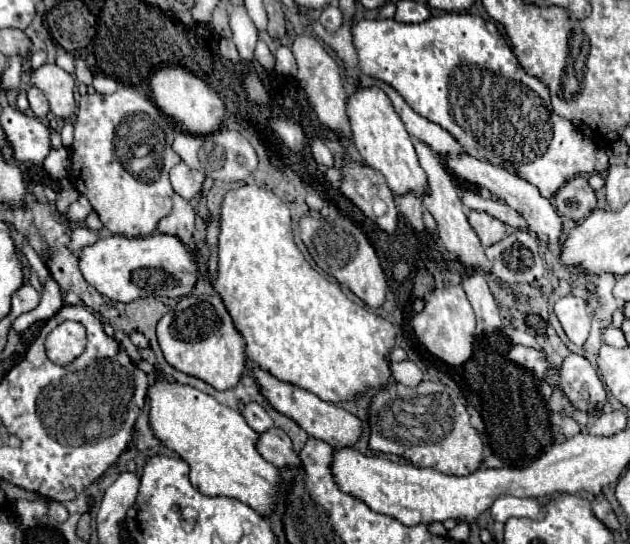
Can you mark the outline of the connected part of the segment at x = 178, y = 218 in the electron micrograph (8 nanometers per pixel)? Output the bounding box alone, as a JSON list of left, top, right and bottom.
[157,194,195,244]

